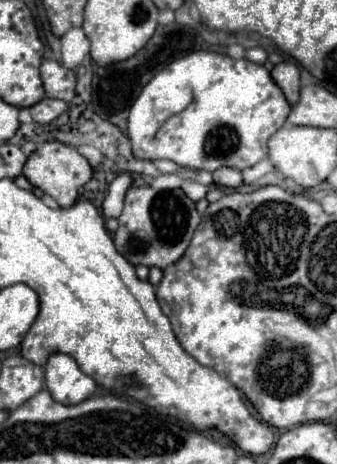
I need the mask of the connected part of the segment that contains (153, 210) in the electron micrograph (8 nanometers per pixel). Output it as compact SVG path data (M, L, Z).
M132 187L126 193L124 211L118 221L120 227L114 233L118 253L134 267L146 265L166 269L184 255L200 223L200 213L196 211L194 201L190 201L182 189L156 191L152 187Z

